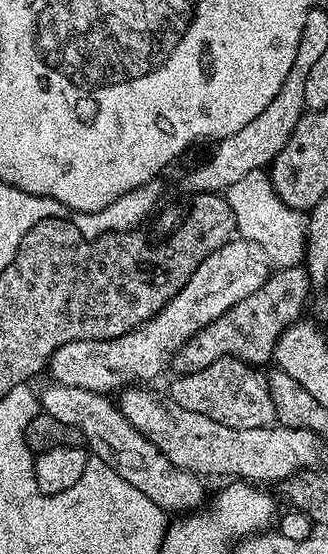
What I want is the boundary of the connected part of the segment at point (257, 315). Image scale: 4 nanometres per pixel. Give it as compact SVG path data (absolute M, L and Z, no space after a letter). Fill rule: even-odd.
M297 266L287 269L286 276L288 284L263 284L258 290L254 290L254 294L250 294L250 298L242 298L242 302L234 305L224 315L224 332L220 332L219 323L214 323L209 324L199 336L193 336L190 341L192 356L177 355L174 360L174 368L177 368L175 371L180 374L197 372L224 356L239 356L253 366L261 366L267 360L269 363L276 355L278 338L282 338L284 331L303 317L300 315L303 314L304 303L308 300L310 281L307 271Z

